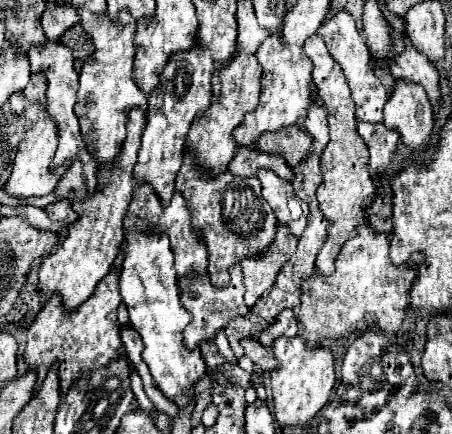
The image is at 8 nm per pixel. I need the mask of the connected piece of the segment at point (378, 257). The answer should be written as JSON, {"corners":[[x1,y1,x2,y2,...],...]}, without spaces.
{"corners":[[362,226,358,236,342,246,336,258,336,272,332,276,320,278,314,272,304,282,298,322,304,326,300,338,304,338,306,346,320,348,330,338,358,332,358,326,376,326,380,332,388,334,396,334,400,330,418,270,414,262,394,266,388,258,388,244,390,240,386,234,378,234,370,226]]}

